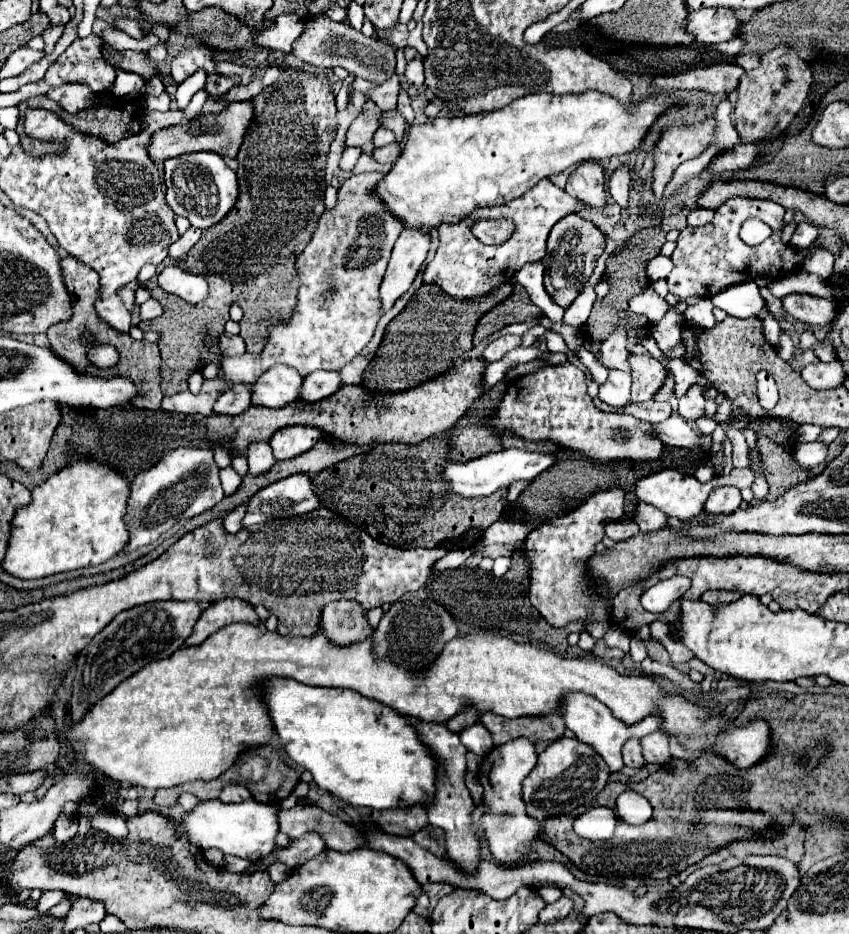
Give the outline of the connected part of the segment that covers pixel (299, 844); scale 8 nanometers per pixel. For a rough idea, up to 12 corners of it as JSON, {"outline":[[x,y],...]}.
{"outline":[[307,834],[277,848],[291,870],[325,850],[323,838]]}

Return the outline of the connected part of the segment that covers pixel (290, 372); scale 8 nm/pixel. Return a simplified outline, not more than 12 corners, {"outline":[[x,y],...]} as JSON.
{"outline":[[277,364],[251,388],[251,404],[283,408],[297,400],[303,378]]}

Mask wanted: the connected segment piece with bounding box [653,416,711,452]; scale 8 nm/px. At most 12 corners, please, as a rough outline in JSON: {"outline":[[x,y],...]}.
{"outline":[[681,416],[655,424],[653,436],[667,446],[711,448]]}

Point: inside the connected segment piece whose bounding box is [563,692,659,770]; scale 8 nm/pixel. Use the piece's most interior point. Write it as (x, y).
(593, 724)

